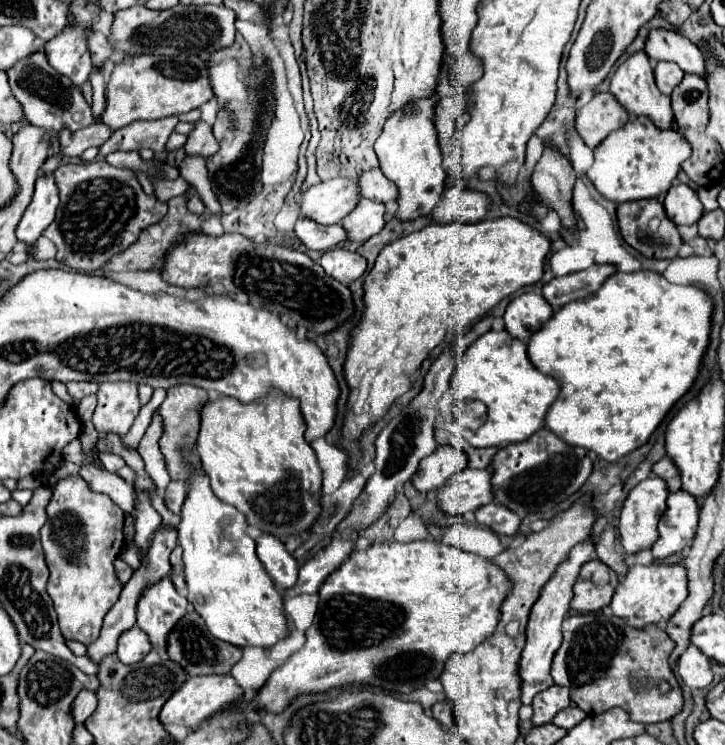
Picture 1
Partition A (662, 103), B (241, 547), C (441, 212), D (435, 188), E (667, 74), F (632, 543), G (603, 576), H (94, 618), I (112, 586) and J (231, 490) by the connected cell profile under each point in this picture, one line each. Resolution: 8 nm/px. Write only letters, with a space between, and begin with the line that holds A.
A
B
C
D
E
F
G
H I
J

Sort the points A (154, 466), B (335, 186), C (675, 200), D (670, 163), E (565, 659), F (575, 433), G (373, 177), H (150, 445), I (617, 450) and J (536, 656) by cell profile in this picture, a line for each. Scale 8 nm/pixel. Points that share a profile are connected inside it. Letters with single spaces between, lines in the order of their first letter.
A H
B
C
D
E
F I
G
J

